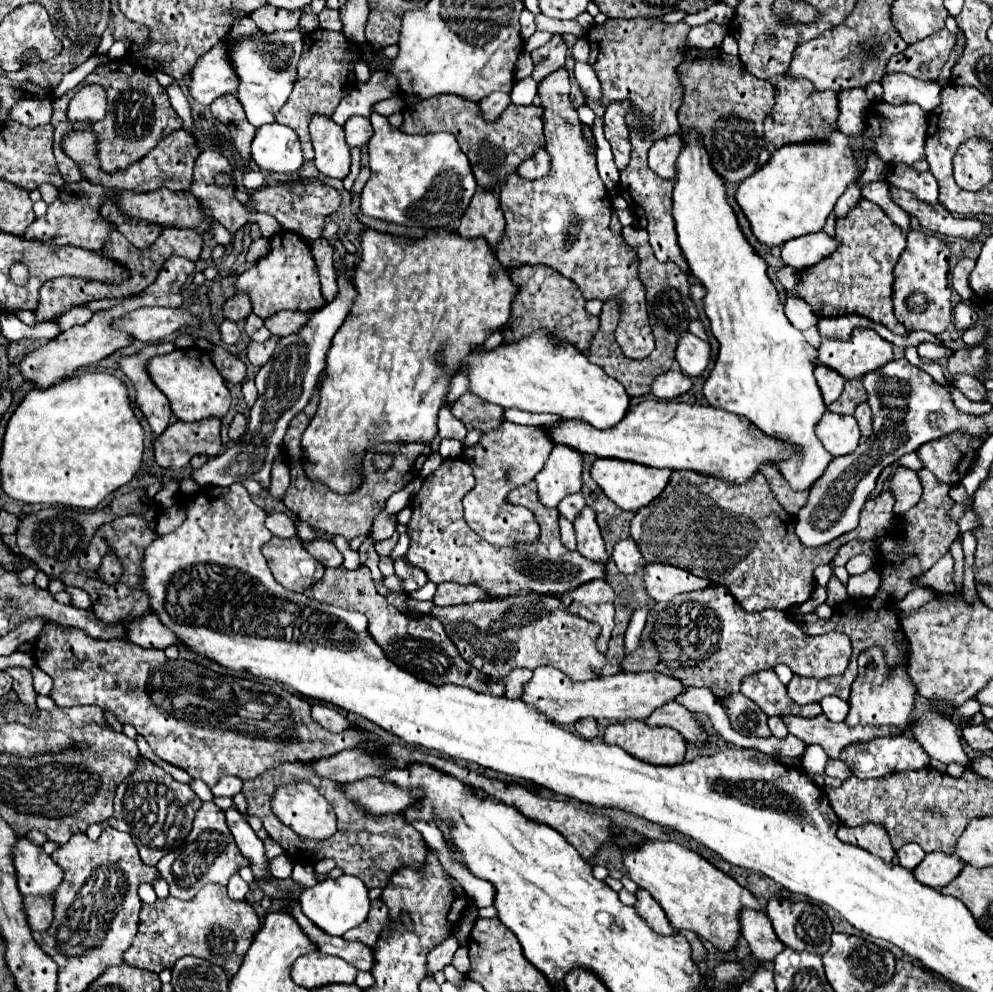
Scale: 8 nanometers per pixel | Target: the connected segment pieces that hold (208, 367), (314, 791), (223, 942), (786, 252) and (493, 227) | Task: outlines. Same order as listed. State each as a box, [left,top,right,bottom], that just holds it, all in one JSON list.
[[146,348,230,422],[270,782,336,840],[122,884,260,976],[782,230,838,270],[458,190,504,248]]

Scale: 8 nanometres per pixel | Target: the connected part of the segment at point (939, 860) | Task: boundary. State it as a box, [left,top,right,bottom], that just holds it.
[914,852,964,890]

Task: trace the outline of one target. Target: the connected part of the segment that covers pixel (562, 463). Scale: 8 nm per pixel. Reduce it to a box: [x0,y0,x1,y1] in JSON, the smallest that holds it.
[536,446,582,508]

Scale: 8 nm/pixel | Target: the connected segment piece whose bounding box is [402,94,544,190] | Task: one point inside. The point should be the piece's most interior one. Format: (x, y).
(494, 150)

